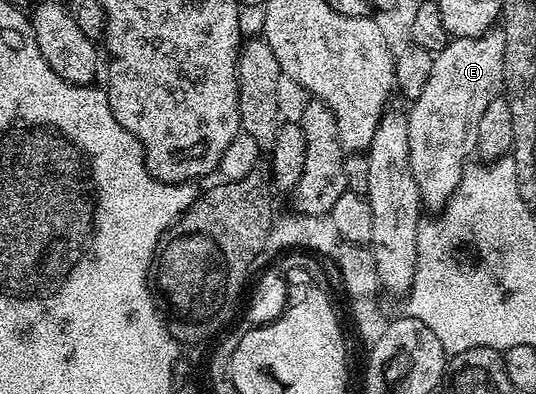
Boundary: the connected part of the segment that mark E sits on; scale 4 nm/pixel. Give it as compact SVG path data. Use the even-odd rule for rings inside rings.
M491 30L478 38L451 39L433 57L430 79L407 113L410 168L420 189L421 203L432 212L443 210L458 188L468 154L477 153L479 121L487 105L503 91L503 38L502 33Z

